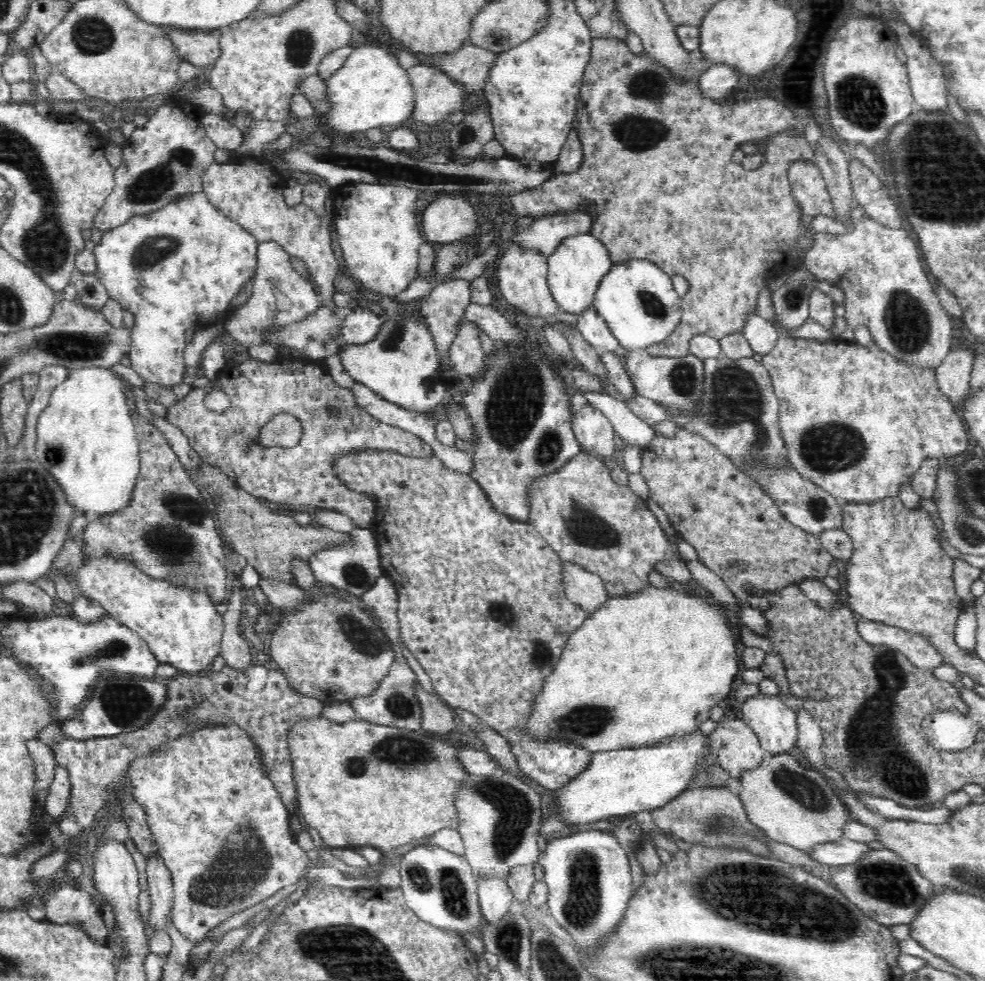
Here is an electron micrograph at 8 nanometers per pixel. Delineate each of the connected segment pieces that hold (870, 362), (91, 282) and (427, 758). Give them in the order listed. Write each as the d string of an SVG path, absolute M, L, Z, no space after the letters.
M780 335L776 346L763 355L761 364L770 374L779 402L780 436L786 442L792 466L841 503L874 503L892 498L925 458L944 460L969 446L965 424L937 384L937 370L907 364L885 352L877 342L866 347L852 340L834 344Z
M76 269L70 283L75 285L79 304L90 309L101 311L110 300L106 288L95 274L82 273Z
M324 716L318 718L302 719L292 725L287 732L287 746L290 747L290 760L292 771L296 781L298 815L306 821L309 828L318 830L322 841L331 848L360 849L361 847L374 847L382 853L397 850L399 847L426 839L436 831L451 828L458 831L458 812L454 808L454 794L460 788L460 781L466 781L468 772L464 771L460 759L458 759L458 748L456 745L446 741L437 740L429 736L424 730L411 731L406 728L387 727L374 724L362 719L351 720L345 723L337 723L328 720Z

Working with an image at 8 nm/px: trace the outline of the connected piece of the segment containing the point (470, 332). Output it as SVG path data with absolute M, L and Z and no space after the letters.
M474 322L459 326L459 332L450 347L450 361L455 374L473 378L483 368L484 349L479 327Z

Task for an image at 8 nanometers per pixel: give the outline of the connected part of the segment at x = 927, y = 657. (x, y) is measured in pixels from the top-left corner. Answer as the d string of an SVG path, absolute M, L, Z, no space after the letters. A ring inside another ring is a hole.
M856 616L857 631L868 644L882 644L899 650L914 666L930 669L948 663L926 633L908 632L894 625Z

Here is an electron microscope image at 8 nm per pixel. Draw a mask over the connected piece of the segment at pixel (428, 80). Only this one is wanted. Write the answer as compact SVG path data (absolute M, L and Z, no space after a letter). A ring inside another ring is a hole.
M419 64L408 68L406 74L415 94L410 114L414 122L432 126L446 120L450 114L462 111L462 84L441 69Z

